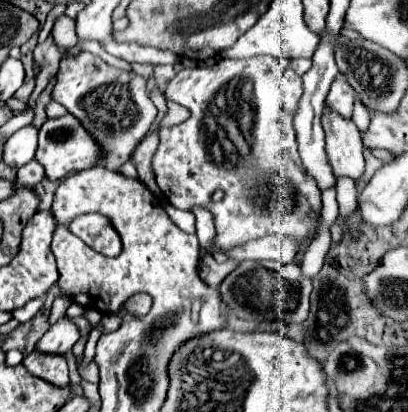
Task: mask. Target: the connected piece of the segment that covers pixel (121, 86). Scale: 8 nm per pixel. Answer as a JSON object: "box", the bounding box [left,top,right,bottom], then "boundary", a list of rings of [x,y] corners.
{"box":[51,51,157,171],"boundary":[[[81,51],[75,59],[61,59],[55,79],[57,83],[51,93],[53,101],[61,103],[93,133],[105,153],[103,165],[117,171],[131,159],[133,149],[157,117],[157,107],[147,95],[147,79],[133,71],[115,69],[89,51]]]}

